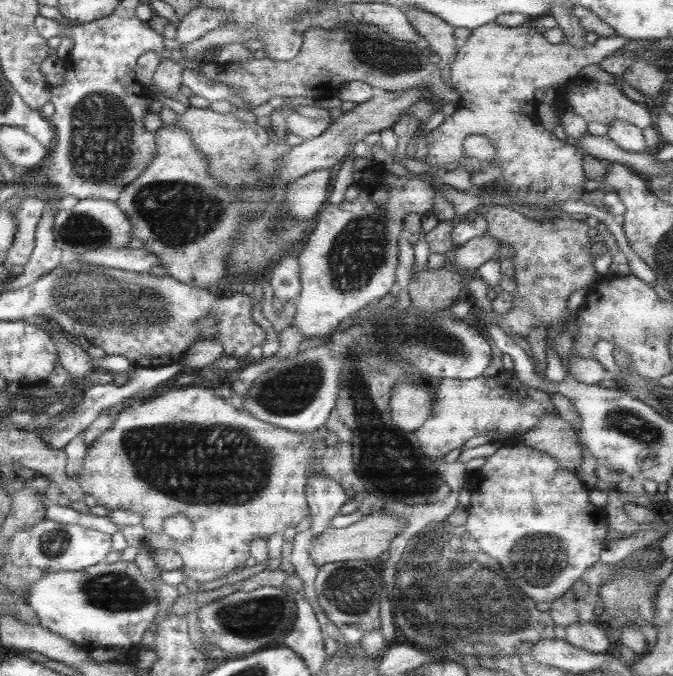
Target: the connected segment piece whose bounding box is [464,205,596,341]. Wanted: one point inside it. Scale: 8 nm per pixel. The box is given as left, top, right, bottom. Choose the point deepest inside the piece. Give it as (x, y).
(551, 260)

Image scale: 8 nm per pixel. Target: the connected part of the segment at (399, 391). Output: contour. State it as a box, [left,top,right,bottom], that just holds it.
[389,380,431,435]

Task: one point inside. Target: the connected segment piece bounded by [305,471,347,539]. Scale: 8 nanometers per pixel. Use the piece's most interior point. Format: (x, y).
(323, 497)

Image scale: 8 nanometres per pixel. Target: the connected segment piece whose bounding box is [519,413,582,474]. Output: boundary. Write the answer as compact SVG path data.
M545 413L534 429L519 437L526 447L552 456L559 467L575 474L582 461L581 448L571 424L557 413Z

